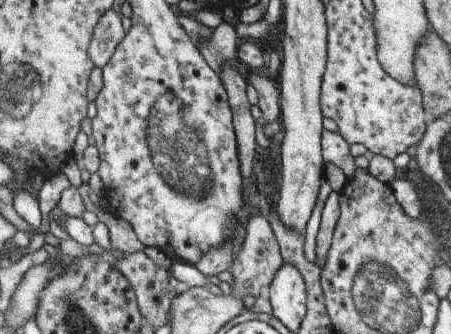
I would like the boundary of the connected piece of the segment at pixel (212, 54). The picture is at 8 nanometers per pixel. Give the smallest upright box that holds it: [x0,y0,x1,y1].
[197,20,237,76]

